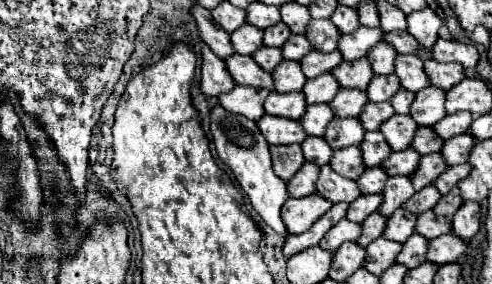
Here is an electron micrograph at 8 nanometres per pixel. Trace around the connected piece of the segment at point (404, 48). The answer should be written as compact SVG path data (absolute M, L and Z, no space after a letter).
M395 30L395 32L385 32L383 34L383 40L387 44L391 44L395 48L395 52L399 54L415 54L415 56L421 56L421 58L431 58L431 52L429 50L423 50L417 40L405 32L405 30Z

